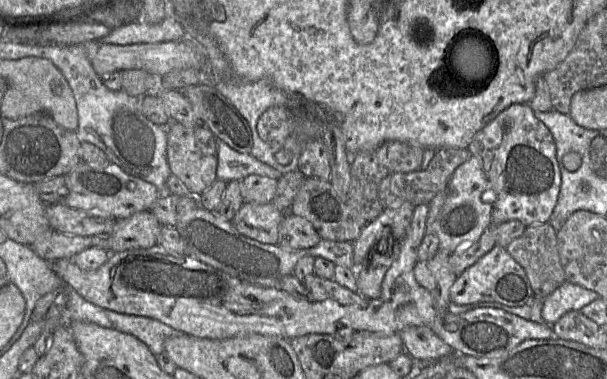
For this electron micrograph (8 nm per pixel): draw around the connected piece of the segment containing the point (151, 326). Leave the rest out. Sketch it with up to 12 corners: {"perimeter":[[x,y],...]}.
{"perimeter":[[105,313],[112,328],[134,335],[154,356],[185,334],[153,318]]}

